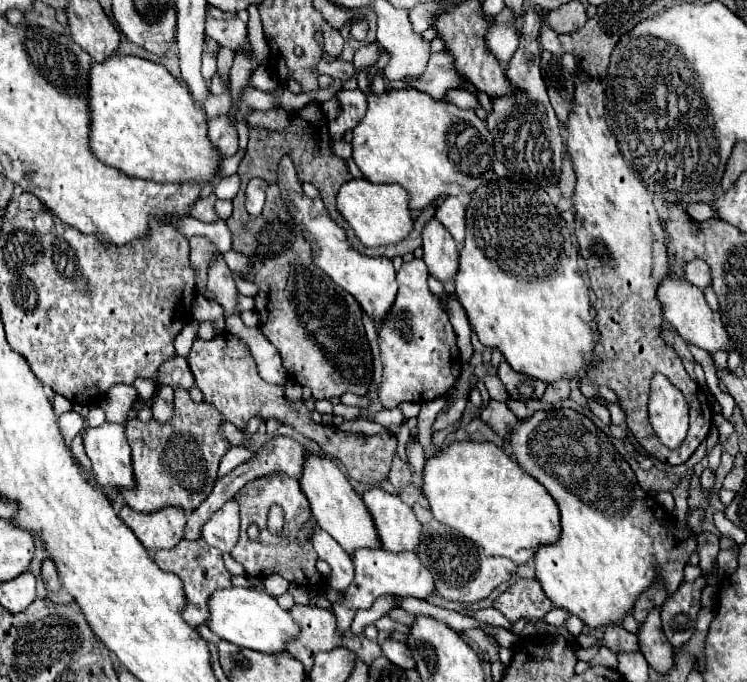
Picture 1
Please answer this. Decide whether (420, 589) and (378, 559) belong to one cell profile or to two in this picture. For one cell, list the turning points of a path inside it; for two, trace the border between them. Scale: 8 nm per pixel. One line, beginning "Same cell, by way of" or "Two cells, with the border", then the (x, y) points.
Same cell, by way of (400, 573)

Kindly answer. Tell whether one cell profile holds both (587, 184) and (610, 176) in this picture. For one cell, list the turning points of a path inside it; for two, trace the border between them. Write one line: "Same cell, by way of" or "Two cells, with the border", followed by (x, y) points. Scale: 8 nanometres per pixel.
Same cell, by way of (591, 192), (603, 182)

